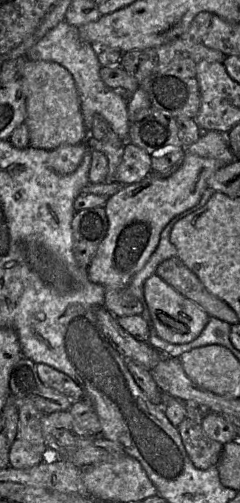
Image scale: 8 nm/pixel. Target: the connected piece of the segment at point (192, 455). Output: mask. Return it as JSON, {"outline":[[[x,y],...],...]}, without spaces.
{"outline":[[[184,402],[186,416],[177,426],[184,448],[193,465],[201,470],[209,469],[219,463],[223,444],[208,438],[202,429],[205,408],[194,402]]]}

